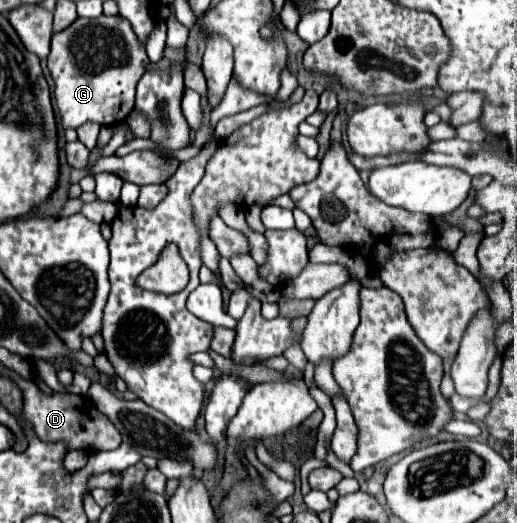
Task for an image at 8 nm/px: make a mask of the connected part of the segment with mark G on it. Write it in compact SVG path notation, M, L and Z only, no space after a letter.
M99 16L95 20L77 18L69 28L53 34L47 68L55 82L55 100L63 128L79 128L85 122L97 122L101 126L123 122L133 110L135 86L143 76L147 62L149 58L145 54L145 48L137 44L137 36L133 36L131 24L127 20L121 20L121 16Z

